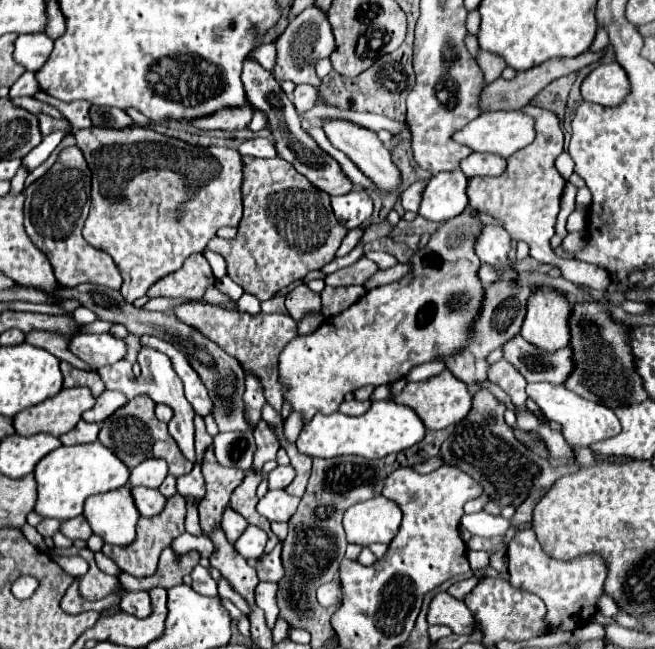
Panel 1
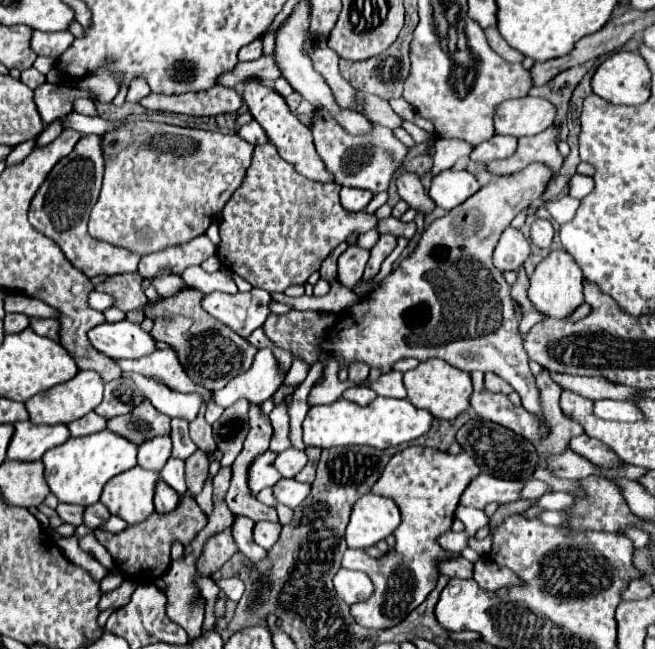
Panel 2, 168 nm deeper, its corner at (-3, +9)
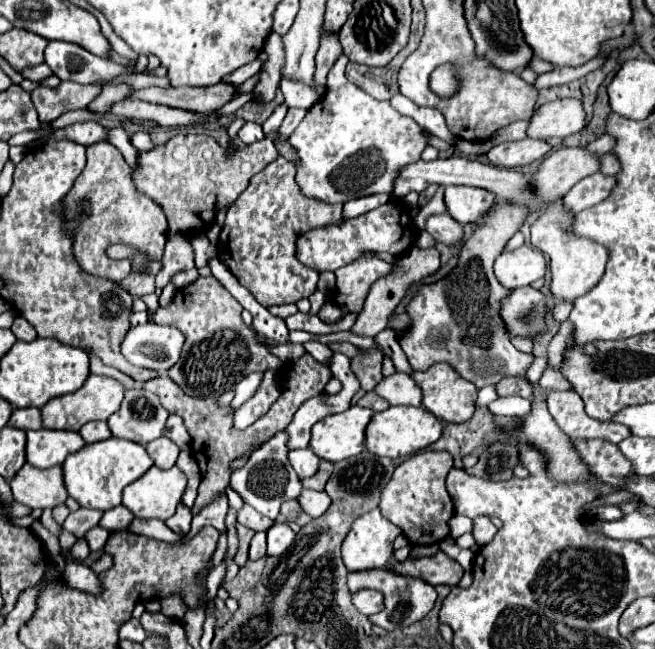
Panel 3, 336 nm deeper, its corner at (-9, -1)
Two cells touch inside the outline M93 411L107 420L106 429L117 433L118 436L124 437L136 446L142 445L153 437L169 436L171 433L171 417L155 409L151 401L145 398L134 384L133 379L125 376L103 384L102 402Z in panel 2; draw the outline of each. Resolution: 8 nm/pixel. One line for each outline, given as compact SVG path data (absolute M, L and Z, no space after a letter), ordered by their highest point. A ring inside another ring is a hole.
M120 376L109 383L103 384L102 402L93 410L106 420L131 413L135 405L145 400L144 394L134 384L132 378Z
M145 398L131 409L131 413L108 419L106 429L139 446L153 437L169 436L171 417L160 413L152 406L151 401Z

